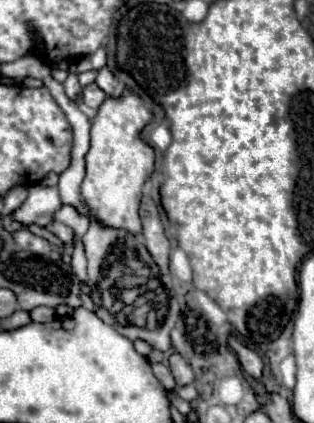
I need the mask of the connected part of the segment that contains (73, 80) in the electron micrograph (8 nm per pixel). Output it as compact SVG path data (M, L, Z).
M70 73L62 84L66 95L73 101L76 101L81 96L81 87L76 73Z

